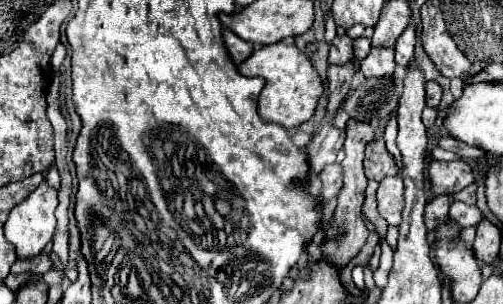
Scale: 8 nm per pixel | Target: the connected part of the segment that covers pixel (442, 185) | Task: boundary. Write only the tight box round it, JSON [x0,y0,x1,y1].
[429,162,475,196]

